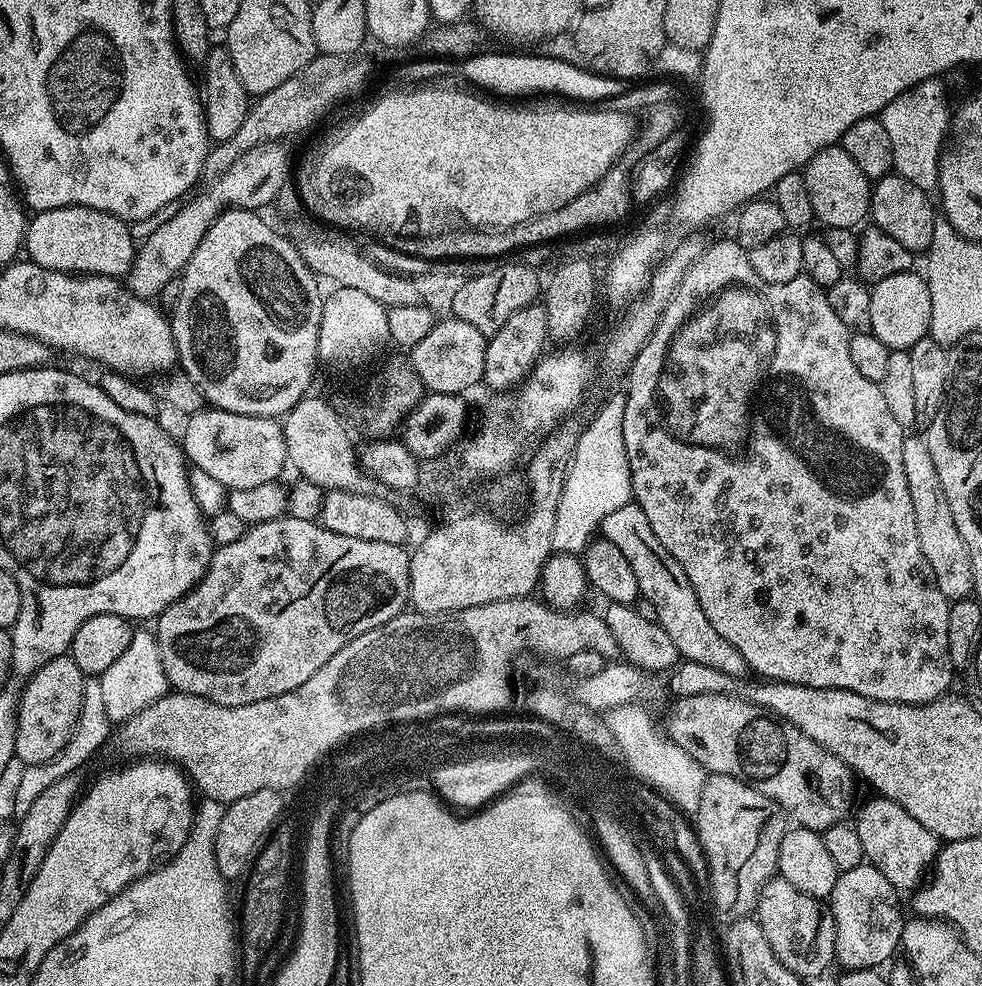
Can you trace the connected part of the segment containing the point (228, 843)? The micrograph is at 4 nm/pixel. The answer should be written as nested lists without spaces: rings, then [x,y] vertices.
[[[267,788],[254,794],[246,794],[246,798],[238,798],[225,807],[222,822],[218,822],[218,834],[214,838],[214,858],[226,882],[249,875],[252,865],[262,854],[263,848],[285,815],[284,800],[280,796],[283,795],[277,789]]]

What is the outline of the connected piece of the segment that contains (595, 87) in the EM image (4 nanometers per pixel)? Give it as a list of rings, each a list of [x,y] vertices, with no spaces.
[[[479,52],[475,56],[467,57],[461,64],[463,76],[472,84],[494,92],[511,100],[516,96],[530,94],[556,94],[570,98],[572,102],[587,104],[586,102],[608,101],[631,87],[631,81],[622,80],[607,74],[597,73],[581,65],[574,65],[566,60],[552,56],[536,56],[534,54],[508,54],[506,52]]]

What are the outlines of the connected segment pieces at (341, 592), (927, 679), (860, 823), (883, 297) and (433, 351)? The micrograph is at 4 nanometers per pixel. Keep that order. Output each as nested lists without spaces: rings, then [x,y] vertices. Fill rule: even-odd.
[[[287,515],[274,522],[262,522],[251,525],[244,537],[229,545],[217,547],[212,554],[212,561],[206,574],[182,598],[178,598],[160,613],[155,621],[154,635],[158,642],[158,650],[162,654],[162,666],[166,670],[169,685],[177,692],[185,692],[198,698],[206,698],[218,706],[246,706],[250,702],[262,702],[266,698],[274,698],[278,694],[286,694],[290,690],[298,690],[306,678],[315,672],[342,646],[346,646],[354,638],[367,637],[375,633],[376,628],[395,621],[401,615],[404,604],[409,603],[410,595],[410,556],[398,544],[390,542],[362,542],[362,538],[346,538],[343,534],[334,534],[334,530],[326,530],[323,524],[314,520],[303,520]]]
[[[729,242],[705,247],[686,270],[680,283],[680,291],[670,298],[650,342],[642,346],[638,358],[626,373],[628,388],[626,387],[622,414],[622,442],[626,442],[626,458],[630,462],[632,500],[642,510],[642,514],[646,514],[658,542],[662,542],[662,546],[666,546],[666,550],[682,566],[682,570],[686,570],[686,578],[690,578],[690,586],[694,594],[698,594],[702,614],[710,618],[710,626],[714,626],[714,630],[718,630],[718,634],[722,634],[722,638],[726,638],[726,642],[730,642],[730,646],[734,646],[734,650],[742,654],[749,669],[760,675],[757,677],[768,682],[801,684],[807,688],[850,690],[854,694],[862,694],[866,698],[882,702],[925,704],[940,699],[951,689],[948,687],[952,684],[954,669],[948,649],[950,601],[942,594],[942,590],[938,590],[938,582],[934,582],[930,562],[926,562],[926,554],[922,554],[922,546],[918,546],[914,506],[910,502],[910,490],[906,486],[906,473],[902,470],[902,446],[906,430],[898,426],[894,414],[890,414],[880,385],[870,382],[870,378],[862,378],[862,373],[854,367],[854,361],[850,359],[849,335],[848,328],[842,326],[838,314],[830,310],[827,291],[819,288],[808,276],[802,274],[790,282],[762,282],[762,278],[754,274],[754,266],[750,266],[748,249],[741,244]],[[700,274],[708,274],[704,278],[704,284],[712,286],[700,288]],[[718,286],[724,288],[724,304],[730,304],[730,300],[736,300],[738,304],[734,316],[724,320],[724,348],[712,348],[712,342],[706,342],[706,348],[688,346],[696,342],[676,342],[678,338],[674,338],[672,333],[684,325],[684,300],[695,309],[702,294],[716,291]],[[764,328],[769,328],[774,333],[774,347],[772,350],[758,352],[758,332],[764,332]],[[762,356],[770,358],[768,368],[766,358],[764,364],[758,362],[758,358]],[[759,384],[760,401],[752,408],[753,432],[752,436],[748,436],[748,407],[752,404],[752,395]],[[655,400],[664,424],[652,409]]]
[[[883,798],[875,799],[861,810],[857,818],[854,818],[865,861],[880,870],[897,890],[919,889],[926,873],[935,865],[942,841],[939,836],[926,830],[926,826],[922,826],[918,818],[906,814],[906,810],[898,806],[898,802]]]
[[[909,270],[902,274],[890,274],[890,278],[882,278],[871,285],[870,294],[870,326],[872,333],[890,350],[911,350],[919,340],[928,336],[928,327],[932,311],[930,310],[930,290],[928,281],[916,270]]]
[[[437,319],[430,334],[426,334],[418,346],[410,349],[410,361],[428,392],[464,394],[467,388],[479,385],[484,379],[488,341],[470,322],[447,319]]]

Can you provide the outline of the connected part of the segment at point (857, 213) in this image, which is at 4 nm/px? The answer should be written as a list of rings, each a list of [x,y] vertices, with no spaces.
[[[833,146],[830,148],[820,148],[814,158],[805,164],[803,169],[806,178],[806,190],[810,190],[810,206],[814,206],[814,217],[817,221],[821,220],[824,228],[850,228],[855,229],[856,224],[863,225],[869,215],[872,206],[872,184],[862,170],[854,163],[854,158],[846,154],[843,146]]]

